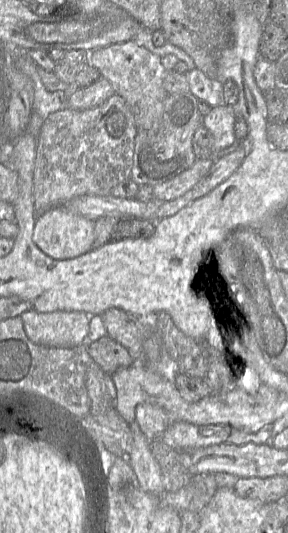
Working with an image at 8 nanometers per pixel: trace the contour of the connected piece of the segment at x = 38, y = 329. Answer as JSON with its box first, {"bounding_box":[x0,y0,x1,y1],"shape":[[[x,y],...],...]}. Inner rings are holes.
{"bounding_box":[20,309,90,347],"shape":[[[31,309],[20,316],[28,338],[41,346],[75,347],[89,331],[90,315],[83,311],[37,312]]]}

